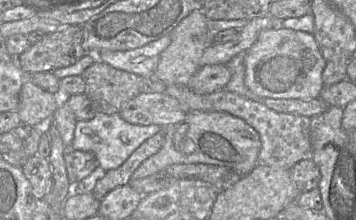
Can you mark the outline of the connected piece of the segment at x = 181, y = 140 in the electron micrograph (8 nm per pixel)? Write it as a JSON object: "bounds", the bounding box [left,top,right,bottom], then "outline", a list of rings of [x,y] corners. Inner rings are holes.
{"bounds":[131,112,261,180],"outline":[[[189,112],[184,121],[163,128],[165,141],[162,148],[147,158],[132,174],[131,180],[141,180],[150,175],[164,172],[173,164],[208,164],[229,168],[240,176],[249,174],[259,162],[261,148],[260,137],[257,131],[244,120],[226,112]]]}

